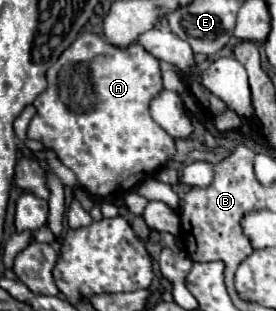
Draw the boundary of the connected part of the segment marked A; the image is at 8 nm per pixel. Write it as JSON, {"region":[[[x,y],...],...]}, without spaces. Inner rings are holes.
{"region":[[[80,34],[58,58],[56,70],[48,70],[48,88],[34,100],[38,112],[30,120],[26,136],[54,150],[58,160],[76,174],[80,188],[90,196],[106,198],[112,196],[112,192],[126,192],[140,182],[140,178],[156,174],[158,168],[176,154],[174,138],[168,136],[148,112],[158,92],[162,92],[160,66],[142,44],[132,44],[122,50],[98,34]]]}

